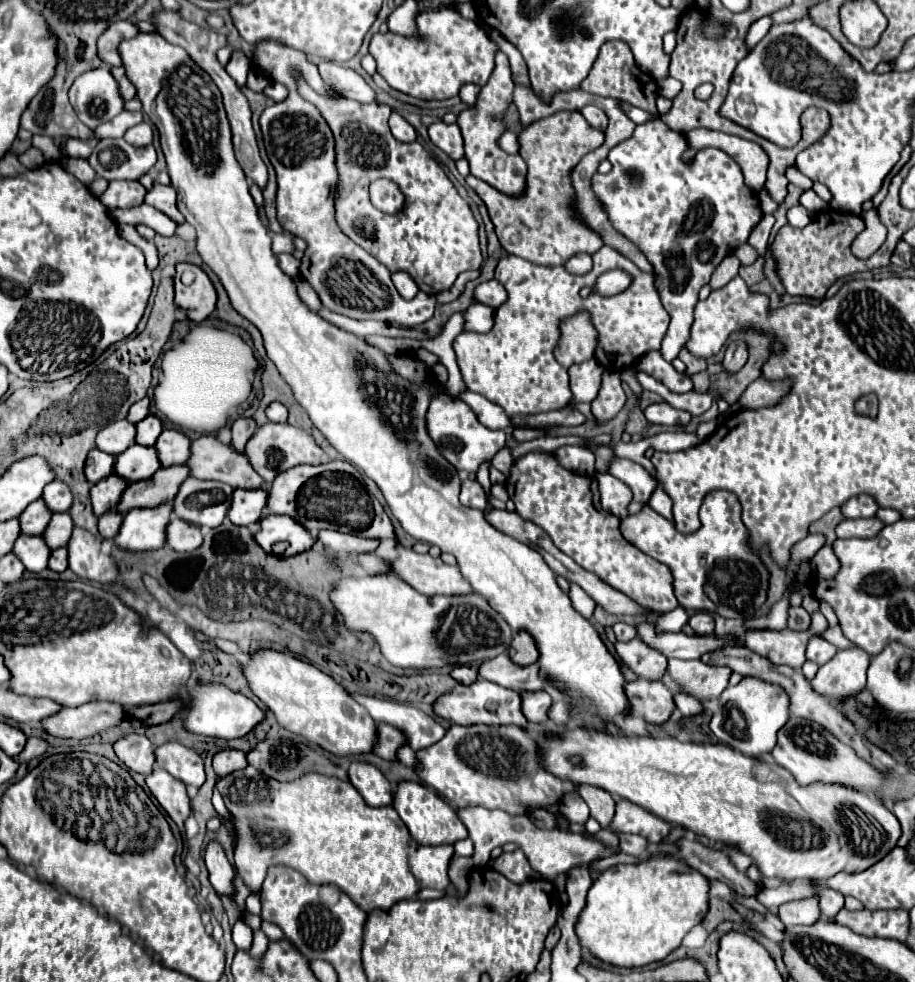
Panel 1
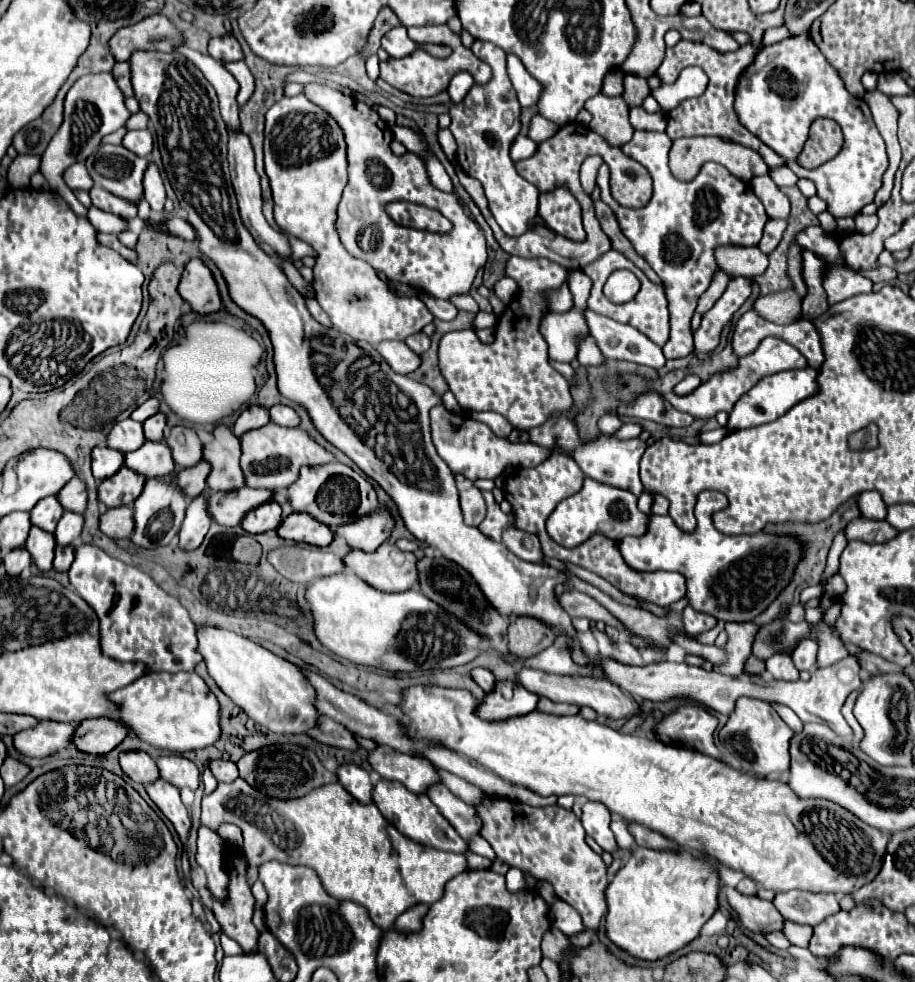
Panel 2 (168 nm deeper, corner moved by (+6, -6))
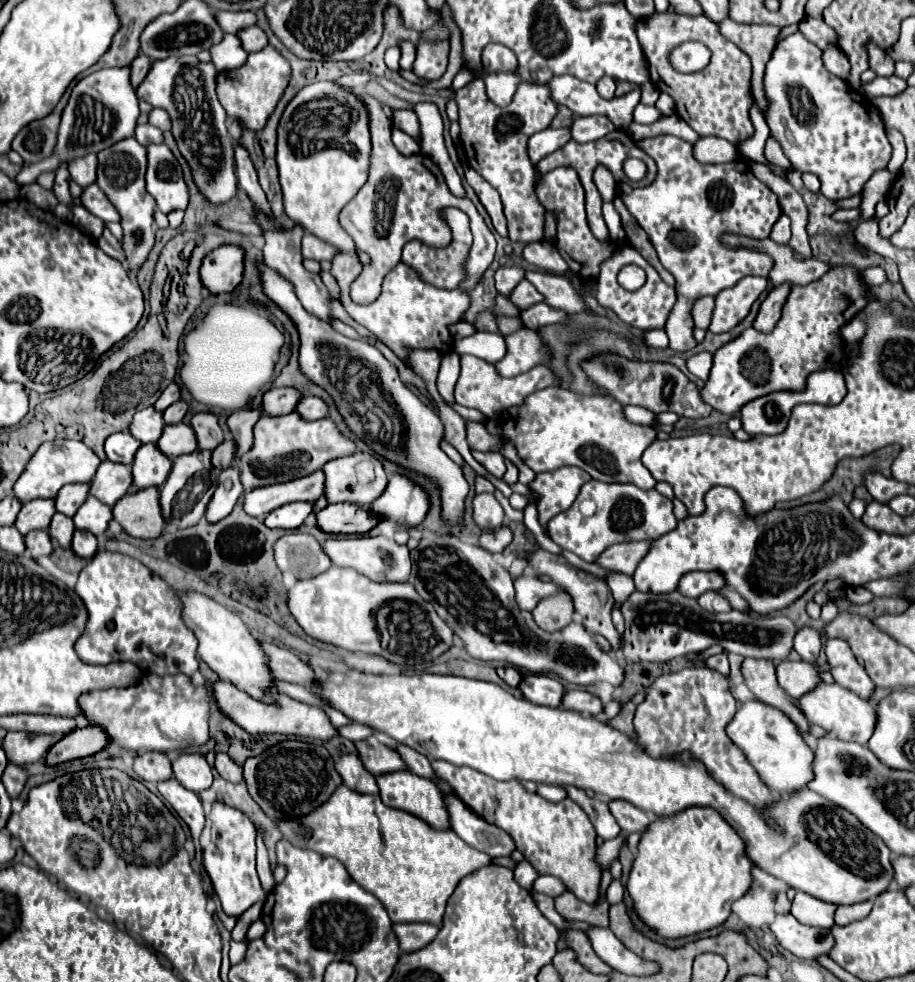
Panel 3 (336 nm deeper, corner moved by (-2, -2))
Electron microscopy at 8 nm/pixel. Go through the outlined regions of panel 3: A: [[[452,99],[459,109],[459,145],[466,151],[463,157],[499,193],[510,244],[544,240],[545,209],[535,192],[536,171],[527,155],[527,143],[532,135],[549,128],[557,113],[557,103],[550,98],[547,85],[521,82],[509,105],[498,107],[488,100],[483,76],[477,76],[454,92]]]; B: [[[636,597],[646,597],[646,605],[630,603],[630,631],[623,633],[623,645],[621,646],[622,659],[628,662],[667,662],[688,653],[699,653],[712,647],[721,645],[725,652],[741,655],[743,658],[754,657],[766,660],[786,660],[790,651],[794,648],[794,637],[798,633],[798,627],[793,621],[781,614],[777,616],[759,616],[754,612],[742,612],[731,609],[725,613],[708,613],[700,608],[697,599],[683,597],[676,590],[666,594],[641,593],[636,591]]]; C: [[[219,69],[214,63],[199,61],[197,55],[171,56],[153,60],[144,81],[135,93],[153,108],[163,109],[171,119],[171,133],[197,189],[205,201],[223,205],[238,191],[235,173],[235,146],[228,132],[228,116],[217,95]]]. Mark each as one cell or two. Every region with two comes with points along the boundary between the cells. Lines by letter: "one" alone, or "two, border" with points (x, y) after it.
A: one
B: one
C: one

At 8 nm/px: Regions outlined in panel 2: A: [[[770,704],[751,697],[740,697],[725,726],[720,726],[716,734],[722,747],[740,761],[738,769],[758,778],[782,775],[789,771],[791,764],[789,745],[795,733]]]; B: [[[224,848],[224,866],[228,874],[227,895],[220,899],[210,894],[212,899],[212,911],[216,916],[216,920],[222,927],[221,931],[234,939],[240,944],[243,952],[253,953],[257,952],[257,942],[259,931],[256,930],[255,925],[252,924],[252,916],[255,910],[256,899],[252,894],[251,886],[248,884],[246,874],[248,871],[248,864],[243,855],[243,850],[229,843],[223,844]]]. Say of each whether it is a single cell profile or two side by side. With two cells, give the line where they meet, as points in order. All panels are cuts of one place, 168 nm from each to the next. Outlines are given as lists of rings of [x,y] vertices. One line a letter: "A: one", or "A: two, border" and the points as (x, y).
A: one
B: one

